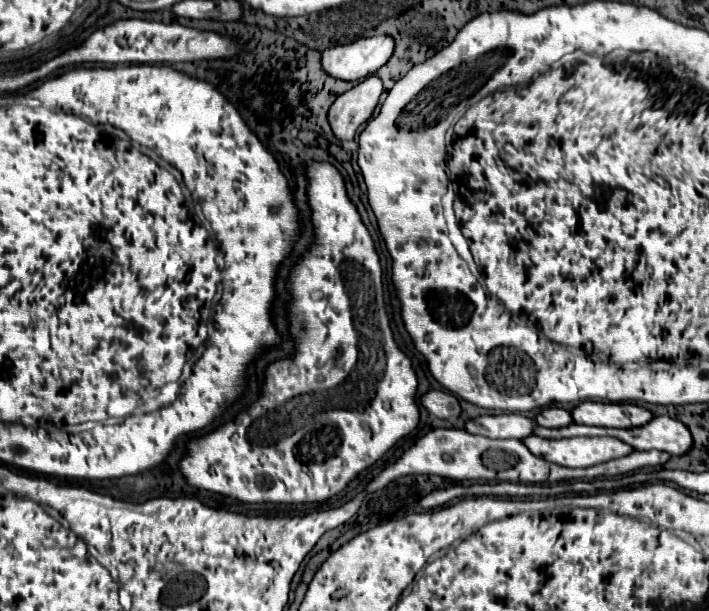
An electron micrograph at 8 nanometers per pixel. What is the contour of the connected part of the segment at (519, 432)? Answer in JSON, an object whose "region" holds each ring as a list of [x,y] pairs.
{"region":[[[484,414],[468,420],[464,428],[486,438],[526,438],[534,426],[536,422],[522,414]]]}

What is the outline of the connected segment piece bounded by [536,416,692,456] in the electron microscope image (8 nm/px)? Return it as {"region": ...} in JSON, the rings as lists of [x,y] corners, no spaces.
{"region":[[[654,416],[648,424],[644,426],[636,426],[636,428],[596,428],[596,426],[584,426],[584,424],[570,424],[568,428],[542,428],[536,426],[536,434],[544,436],[544,438],[572,438],[572,436],[612,436],[618,438],[626,444],[630,444],[634,450],[662,450],[668,452],[672,456],[680,456],[684,452],[688,452],[688,448],[692,446],[692,436],[688,432],[688,428],[670,416]]]}

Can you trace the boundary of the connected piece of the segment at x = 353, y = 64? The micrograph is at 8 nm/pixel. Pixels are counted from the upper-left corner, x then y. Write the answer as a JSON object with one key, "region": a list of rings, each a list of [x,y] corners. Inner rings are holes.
{"region":[[[390,36],[362,38],[346,46],[334,46],[322,52],[322,68],[332,78],[358,82],[376,74],[392,56],[394,40]]]}

